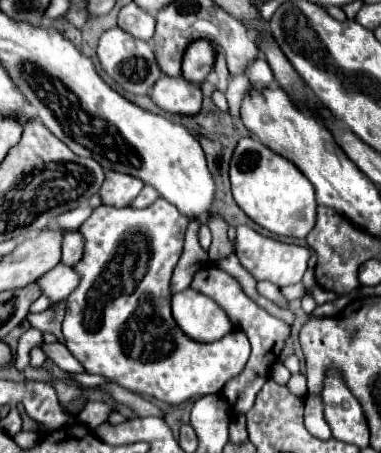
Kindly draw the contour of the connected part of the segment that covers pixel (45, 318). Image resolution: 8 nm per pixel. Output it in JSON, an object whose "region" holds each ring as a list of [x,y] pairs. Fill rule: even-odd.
{"region":[[[59,301],[57,309],[47,309],[47,311],[43,311],[43,313],[29,315],[29,317],[27,317],[27,323],[33,325],[33,327],[37,327],[39,331],[51,331],[51,333],[55,333],[58,341],[65,344],[61,331],[63,313],[65,313],[65,301]]]}

